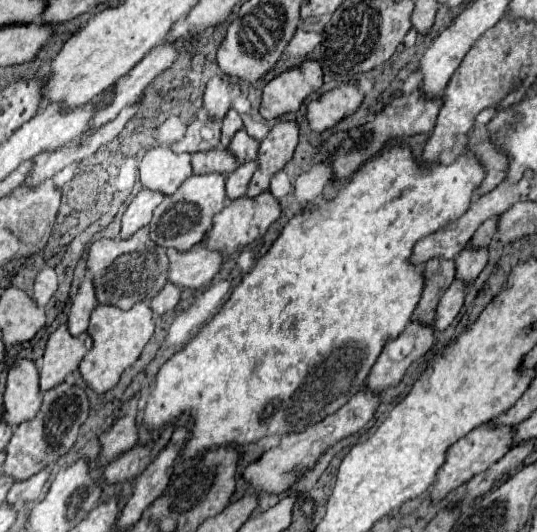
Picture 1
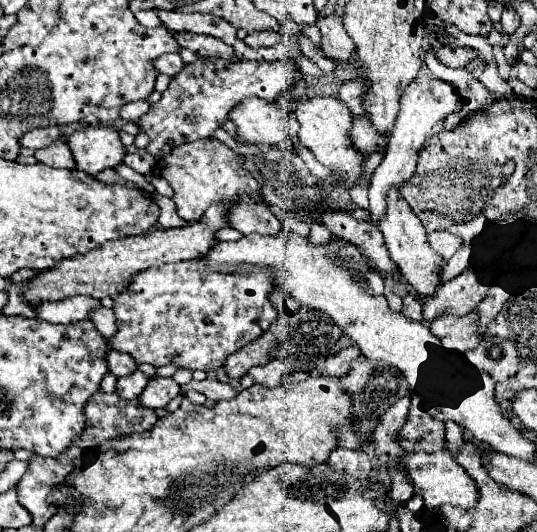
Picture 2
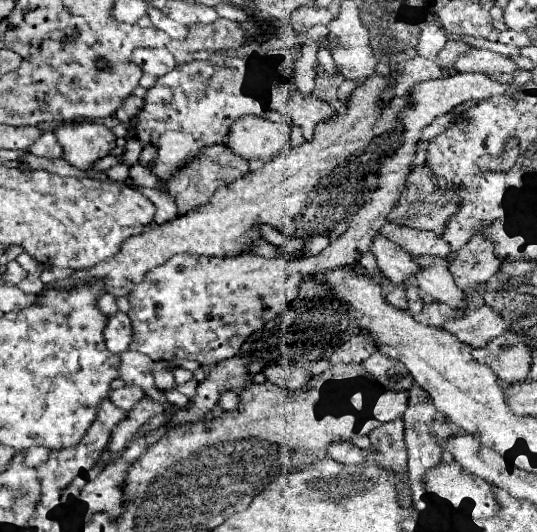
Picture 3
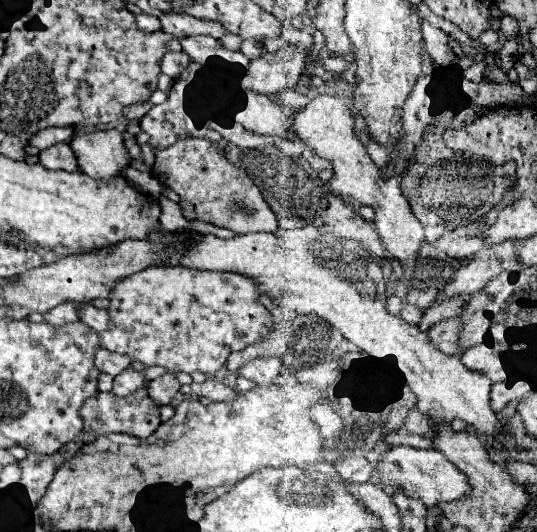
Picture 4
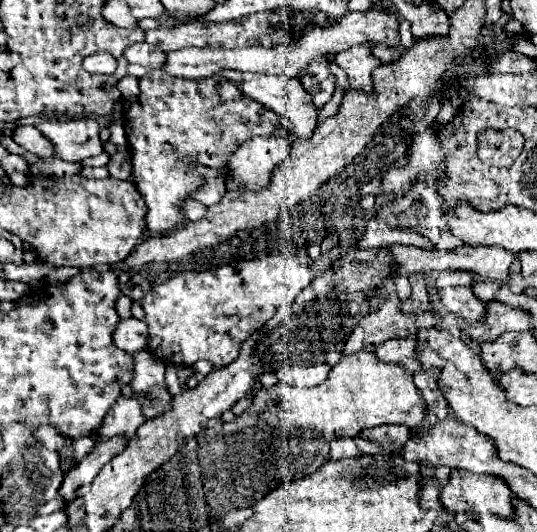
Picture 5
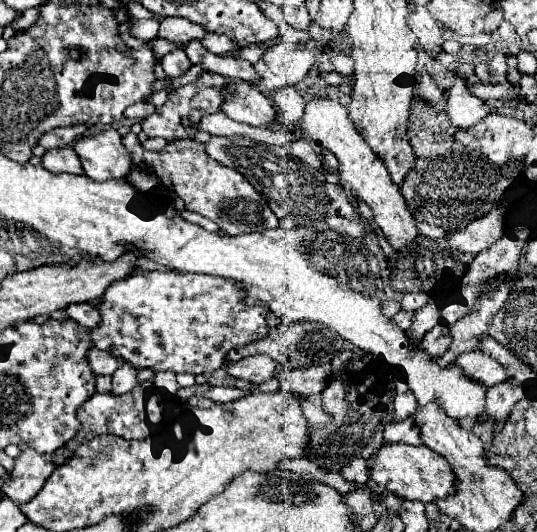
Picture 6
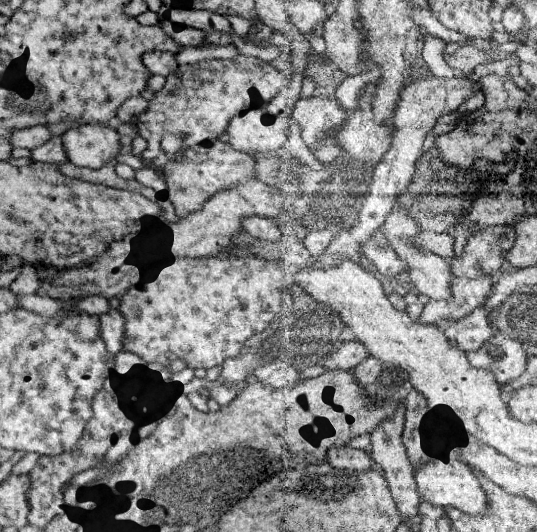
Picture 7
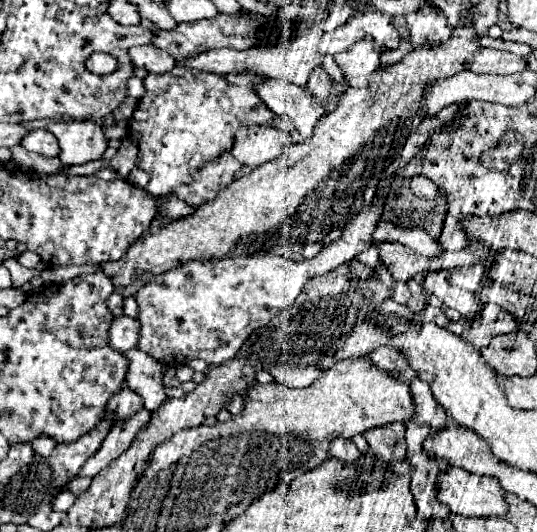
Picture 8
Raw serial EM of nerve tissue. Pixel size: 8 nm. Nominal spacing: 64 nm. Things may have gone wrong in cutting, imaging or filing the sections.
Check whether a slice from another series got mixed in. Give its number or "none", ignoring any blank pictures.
1

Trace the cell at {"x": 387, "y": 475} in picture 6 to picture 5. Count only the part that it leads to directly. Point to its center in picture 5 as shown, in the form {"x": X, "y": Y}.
{"x": 468, "y": 492}

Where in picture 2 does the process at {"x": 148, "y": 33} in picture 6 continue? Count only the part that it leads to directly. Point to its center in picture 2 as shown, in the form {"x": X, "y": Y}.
{"x": 149, "y": 19}

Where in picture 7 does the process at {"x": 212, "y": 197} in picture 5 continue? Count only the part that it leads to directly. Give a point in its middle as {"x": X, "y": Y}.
{"x": 215, "y": 166}

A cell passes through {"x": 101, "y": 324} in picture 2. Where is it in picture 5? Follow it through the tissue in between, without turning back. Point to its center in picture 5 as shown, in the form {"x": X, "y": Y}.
{"x": 133, "y": 336}

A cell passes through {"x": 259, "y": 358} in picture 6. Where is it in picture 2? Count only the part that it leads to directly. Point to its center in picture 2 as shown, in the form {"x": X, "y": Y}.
{"x": 273, "y": 374}

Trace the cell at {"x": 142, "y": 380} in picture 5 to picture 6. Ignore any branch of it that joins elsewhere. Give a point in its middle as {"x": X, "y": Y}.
{"x": 101, "y": 363}

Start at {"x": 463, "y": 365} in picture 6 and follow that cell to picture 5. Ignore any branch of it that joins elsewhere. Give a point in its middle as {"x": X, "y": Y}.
{"x": 520, "y": 350}

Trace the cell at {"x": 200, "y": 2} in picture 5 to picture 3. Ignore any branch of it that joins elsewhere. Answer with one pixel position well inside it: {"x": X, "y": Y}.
{"x": 186, "y": 13}

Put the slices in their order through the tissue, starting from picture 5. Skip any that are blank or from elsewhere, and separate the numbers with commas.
5, 8, 3, 7, 2, 4, 6

